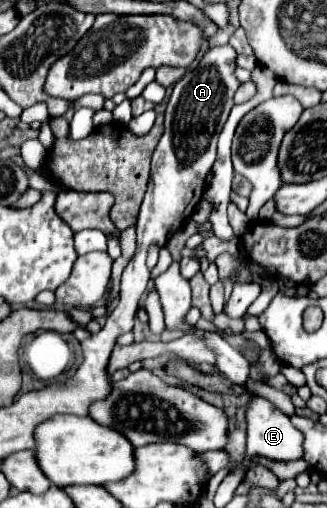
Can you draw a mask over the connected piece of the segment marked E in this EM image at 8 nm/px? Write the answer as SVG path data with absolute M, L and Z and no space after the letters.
M252 397L246 411L246 419L248 419L248 449L246 449L248 459L266 457L272 461L288 463L304 457L304 435L290 423L290 417L286 413L276 409L264 397Z

